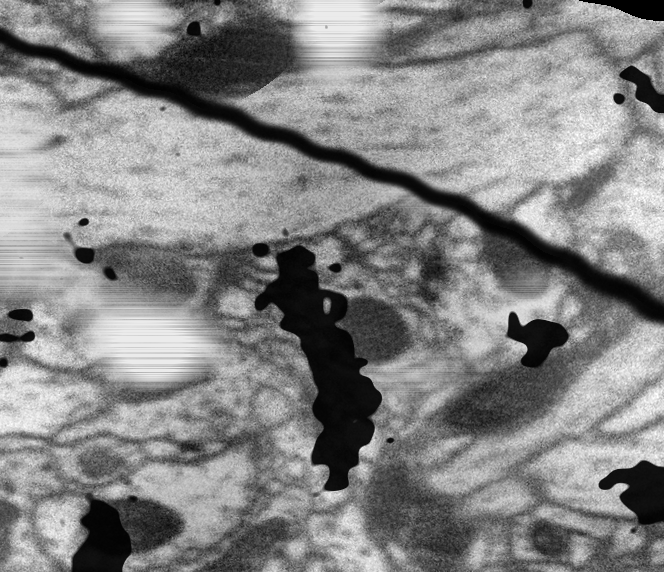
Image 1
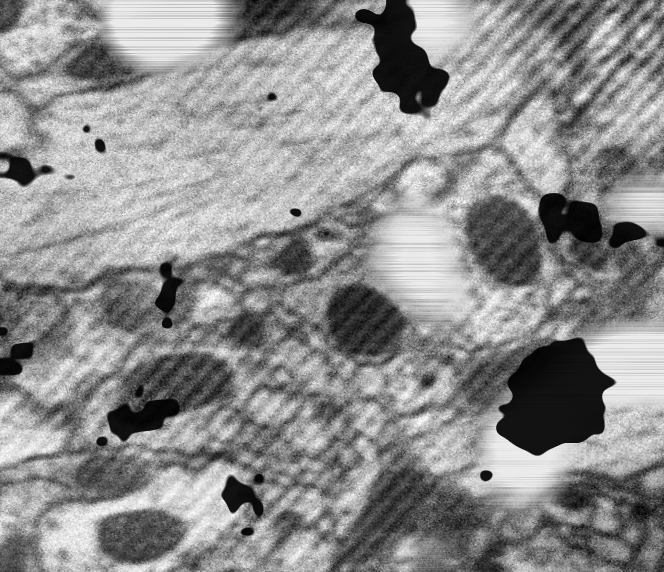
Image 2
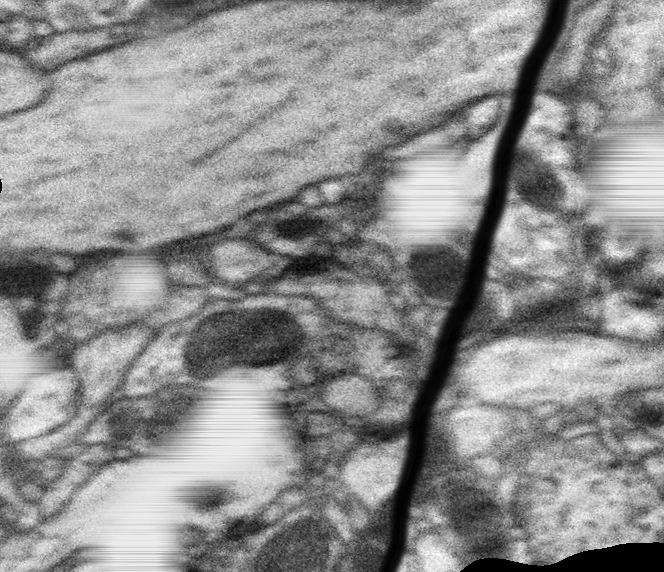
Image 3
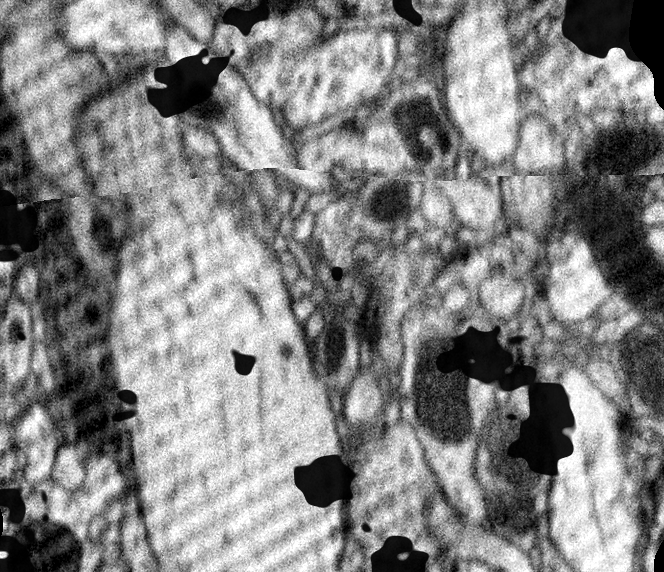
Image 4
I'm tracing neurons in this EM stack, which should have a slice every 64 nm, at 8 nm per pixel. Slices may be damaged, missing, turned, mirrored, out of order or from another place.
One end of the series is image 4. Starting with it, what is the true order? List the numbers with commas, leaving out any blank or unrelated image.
4, 3, 2, 1

